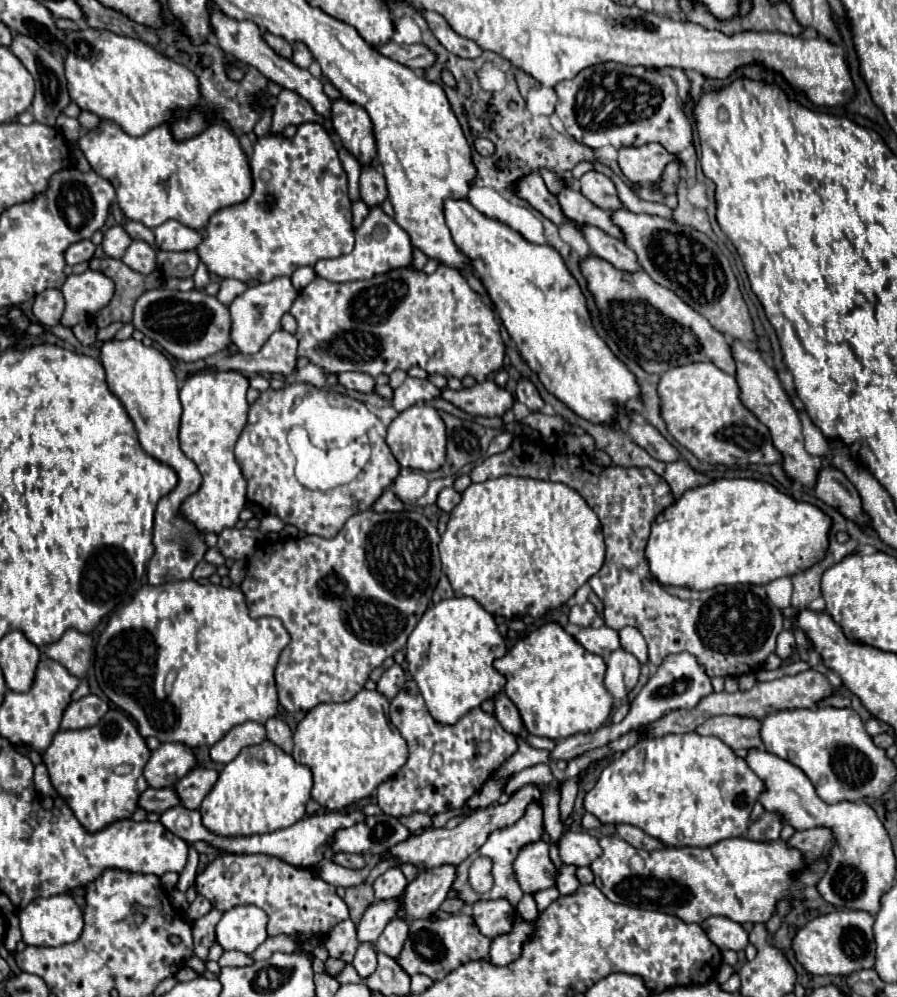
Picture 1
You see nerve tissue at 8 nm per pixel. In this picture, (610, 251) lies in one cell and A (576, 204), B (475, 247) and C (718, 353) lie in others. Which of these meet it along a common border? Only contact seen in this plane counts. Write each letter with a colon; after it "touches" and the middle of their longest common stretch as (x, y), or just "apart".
A: touches (602, 231)
B: apart
C: touches (615, 267)

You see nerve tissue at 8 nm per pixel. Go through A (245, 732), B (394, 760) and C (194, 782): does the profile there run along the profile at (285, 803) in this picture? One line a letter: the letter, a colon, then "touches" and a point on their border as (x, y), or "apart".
A: touches (241, 750)
B: touches (307, 768)
C: touches (210, 790)

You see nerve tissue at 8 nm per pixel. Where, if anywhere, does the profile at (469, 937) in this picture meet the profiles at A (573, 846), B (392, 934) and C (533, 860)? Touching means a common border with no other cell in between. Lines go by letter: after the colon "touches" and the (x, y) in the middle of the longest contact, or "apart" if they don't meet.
A: apart
B: touches (404, 942)
C: apart

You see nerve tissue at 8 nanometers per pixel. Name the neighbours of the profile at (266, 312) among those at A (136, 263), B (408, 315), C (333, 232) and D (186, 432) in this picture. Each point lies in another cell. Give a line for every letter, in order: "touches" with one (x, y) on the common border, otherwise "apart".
A: apart
B: touches (293, 301)
C: touches (274, 277)
D: apart

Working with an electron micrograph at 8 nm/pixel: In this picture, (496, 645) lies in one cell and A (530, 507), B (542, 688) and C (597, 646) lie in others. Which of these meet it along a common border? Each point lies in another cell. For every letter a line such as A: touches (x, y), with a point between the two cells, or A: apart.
A: touches (477, 602)
B: touches (499, 671)
C: apart

